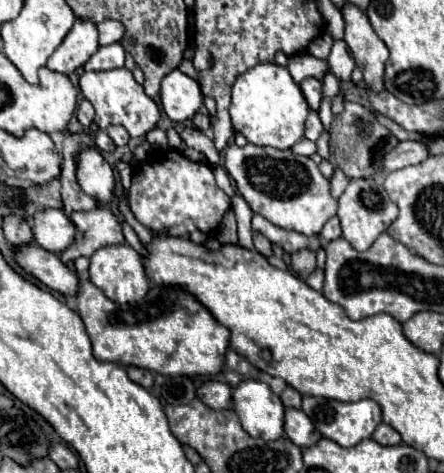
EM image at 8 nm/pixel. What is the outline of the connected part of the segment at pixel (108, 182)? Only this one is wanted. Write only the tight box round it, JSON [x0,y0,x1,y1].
[78,149,116,203]

